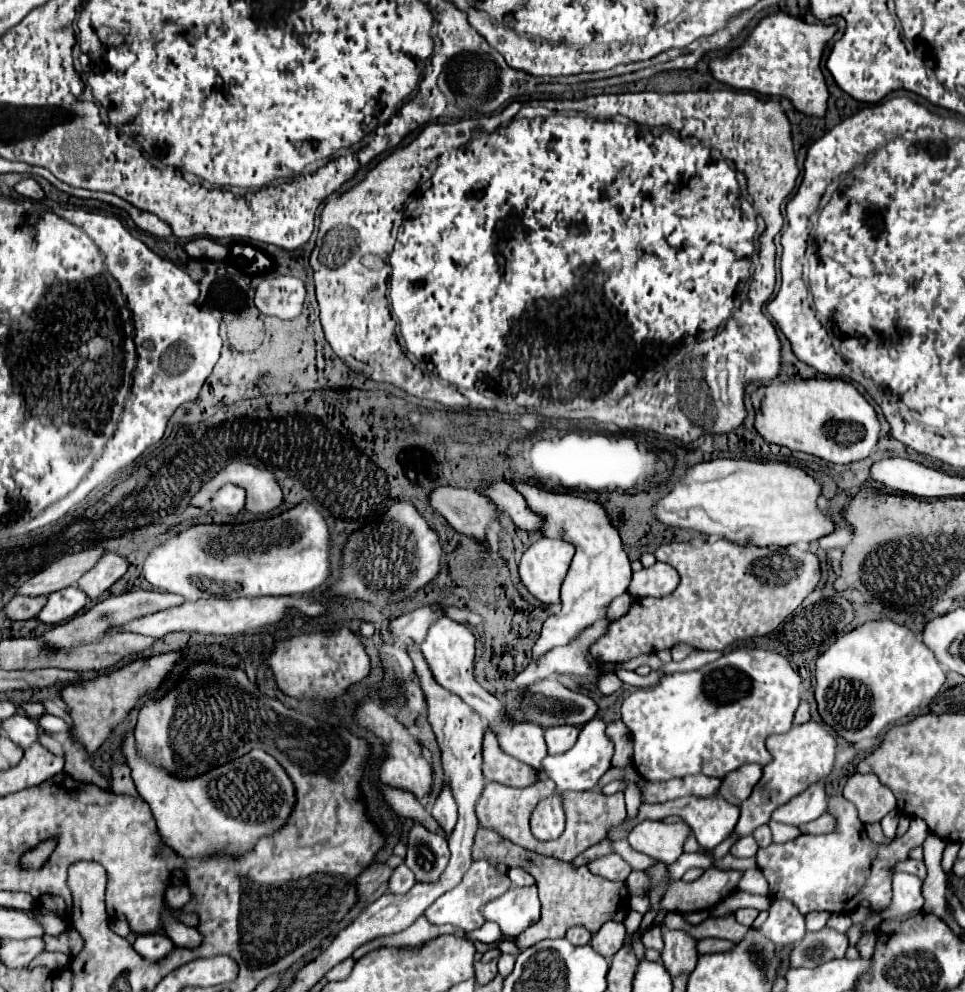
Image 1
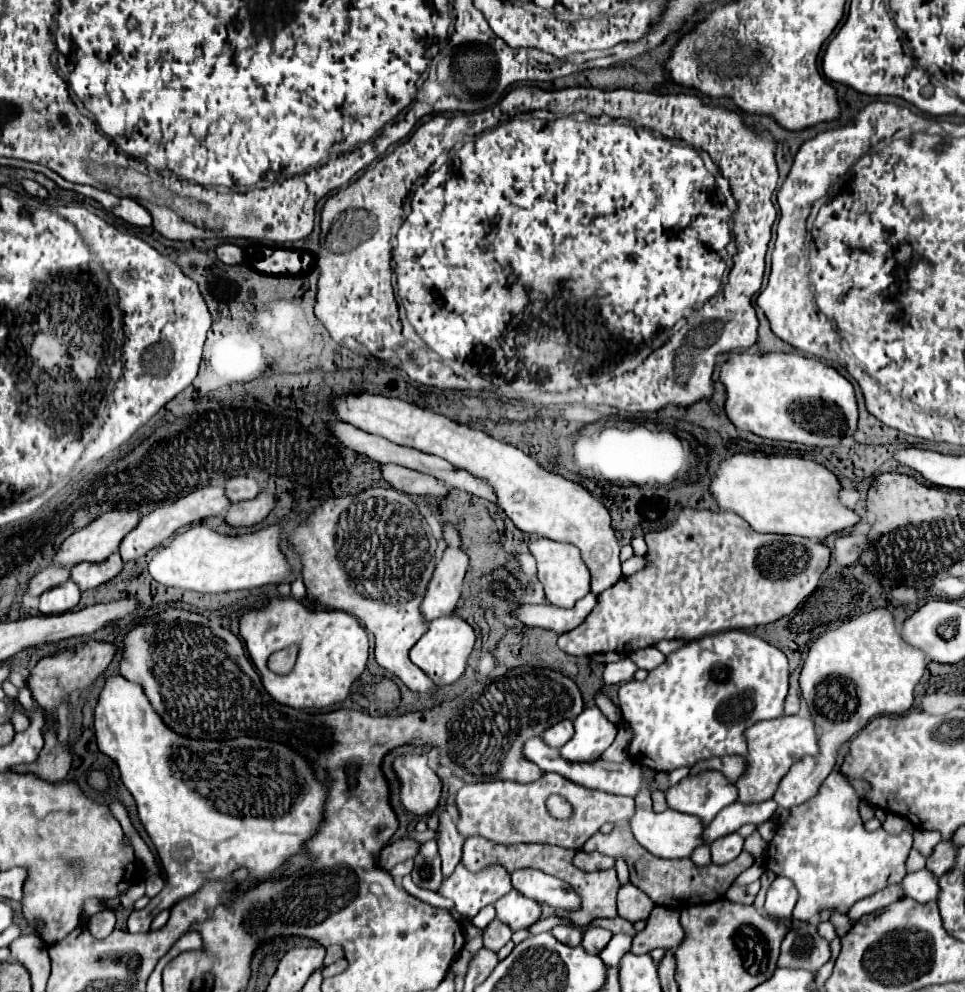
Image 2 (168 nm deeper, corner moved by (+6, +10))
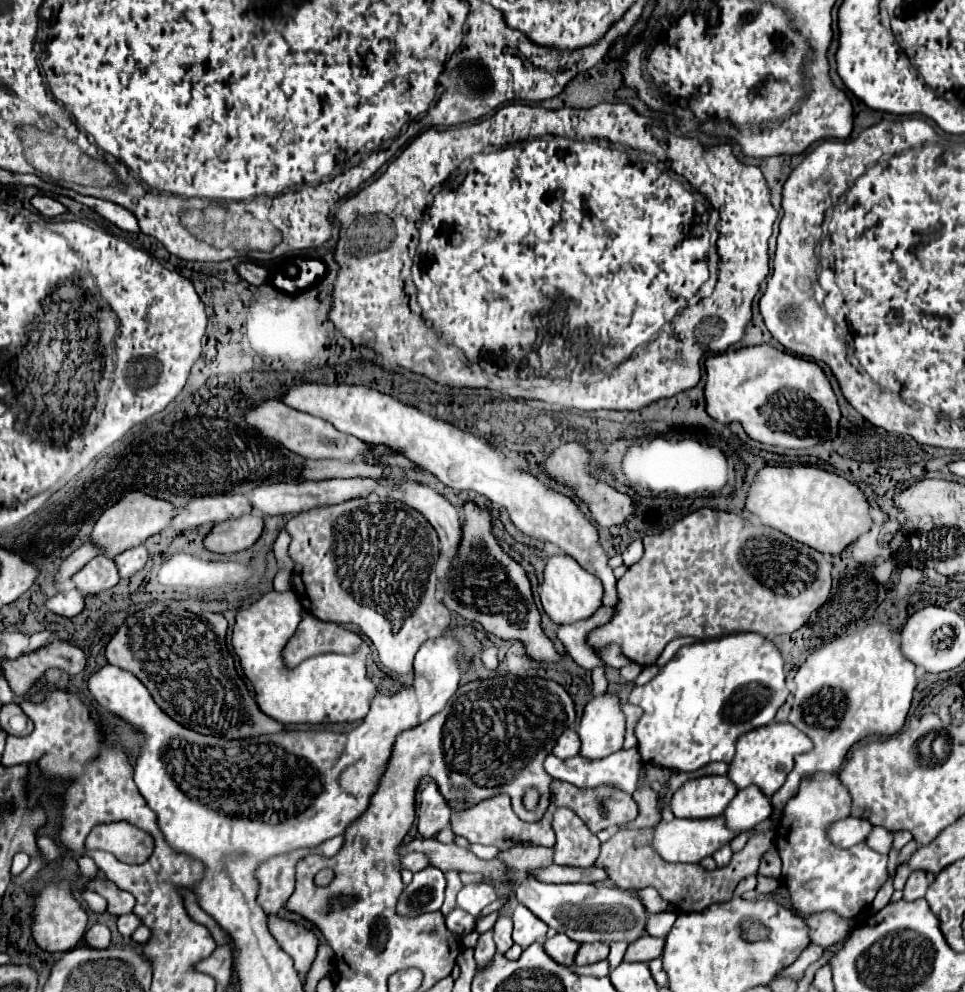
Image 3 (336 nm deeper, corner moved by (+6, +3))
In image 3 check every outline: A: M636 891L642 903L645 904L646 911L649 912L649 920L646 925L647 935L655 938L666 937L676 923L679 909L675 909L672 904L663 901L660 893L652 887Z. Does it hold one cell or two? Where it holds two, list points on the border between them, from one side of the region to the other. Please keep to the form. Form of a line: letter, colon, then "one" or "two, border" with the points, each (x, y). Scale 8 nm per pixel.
A: two, border (649, 913), (674, 911), (677, 914)

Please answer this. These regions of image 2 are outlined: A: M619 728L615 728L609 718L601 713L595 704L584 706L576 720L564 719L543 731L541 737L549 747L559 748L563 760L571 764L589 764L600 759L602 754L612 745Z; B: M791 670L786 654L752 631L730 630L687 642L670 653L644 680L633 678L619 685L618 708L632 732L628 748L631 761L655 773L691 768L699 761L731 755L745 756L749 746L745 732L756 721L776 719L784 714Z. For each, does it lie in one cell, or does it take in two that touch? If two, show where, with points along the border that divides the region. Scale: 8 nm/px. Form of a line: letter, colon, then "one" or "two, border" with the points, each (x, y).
A: two, border (573, 720), (573, 735), (559, 748)
B: one

